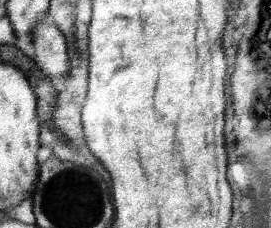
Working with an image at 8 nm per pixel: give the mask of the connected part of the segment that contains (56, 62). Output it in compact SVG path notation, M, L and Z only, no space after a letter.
M43 16L31 30L35 58L39 68L49 76L53 84L63 83L69 74L65 36L52 17Z

